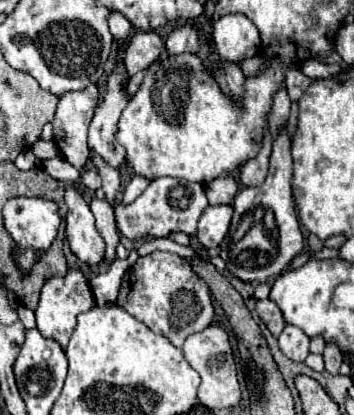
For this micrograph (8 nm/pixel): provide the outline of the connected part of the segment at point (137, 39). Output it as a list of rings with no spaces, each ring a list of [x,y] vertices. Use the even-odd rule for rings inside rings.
[[[135,31],[125,49],[125,67],[129,75],[135,75],[139,69],[149,67],[161,53],[163,41],[155,31]]]

